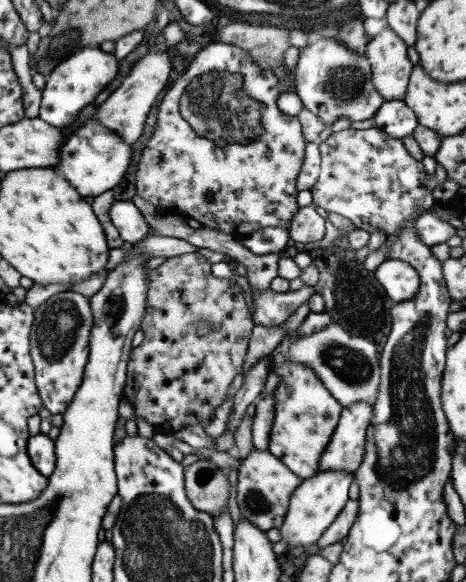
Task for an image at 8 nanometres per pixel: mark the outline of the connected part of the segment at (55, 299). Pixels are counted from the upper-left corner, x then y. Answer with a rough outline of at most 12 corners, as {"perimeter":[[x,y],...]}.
{"perimeter":[[71,289],[33,310],[42,407],[62,415],[88,361],[92,312]]}

